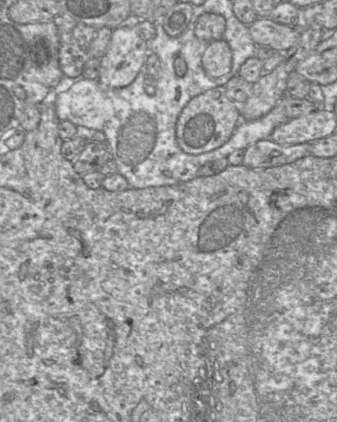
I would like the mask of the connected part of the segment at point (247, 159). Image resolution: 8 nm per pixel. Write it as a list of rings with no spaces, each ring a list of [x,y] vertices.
[[[262,139],[245,149],[242,165],[251,169],[267,169],[289,164],[310,154],[310,143],[281,145]]]

